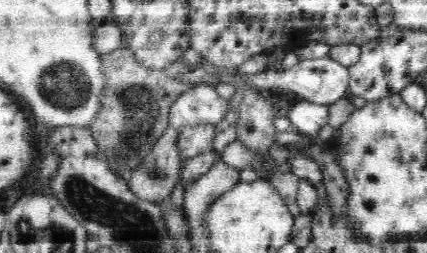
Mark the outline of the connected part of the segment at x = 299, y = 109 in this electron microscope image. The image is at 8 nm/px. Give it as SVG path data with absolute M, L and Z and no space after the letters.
M303 99L288 108L287 118L300 133L316 136L318 130L328 124L328 110L328 106L316 105Z

